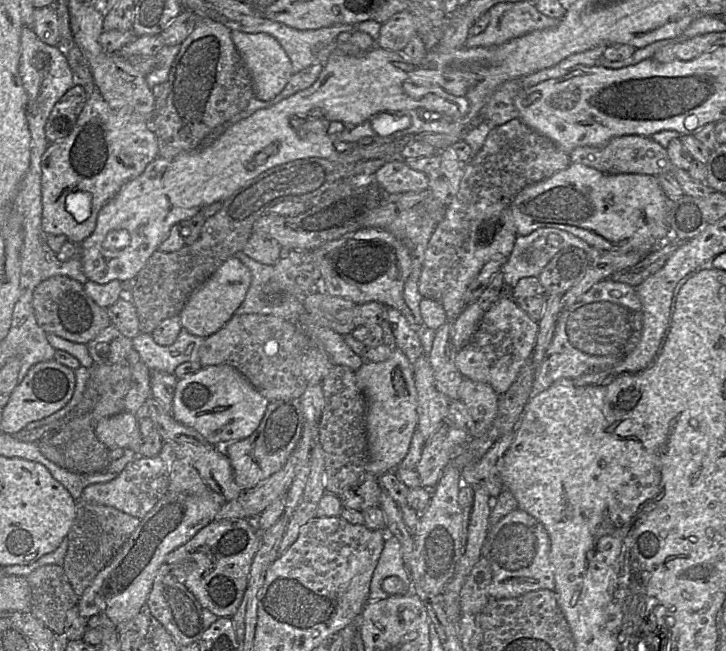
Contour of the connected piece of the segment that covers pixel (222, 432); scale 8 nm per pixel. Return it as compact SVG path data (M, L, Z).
M213 365L178 379L171 415L195 429L213 446L226 446L250 436L259 426L270 401L236 368Z

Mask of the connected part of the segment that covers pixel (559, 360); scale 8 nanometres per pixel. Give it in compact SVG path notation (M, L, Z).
M611 279L599 281L575 298L558 318L551 344L536 370L533 394L545 391L559 379L578 378L617 364L634 348L641 331L642 306L635 288Z

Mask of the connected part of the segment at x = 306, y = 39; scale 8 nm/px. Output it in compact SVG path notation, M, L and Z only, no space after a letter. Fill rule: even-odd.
M266 21L253 26L238 26L244 33L267 33L282 46L297 73L314 63L320 49L336 40L340 33L354 32L356 25L336 24L319 29L298 30L285 24Z

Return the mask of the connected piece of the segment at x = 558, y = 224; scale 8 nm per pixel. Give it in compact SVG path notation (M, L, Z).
M571 162L563 170L522 189L513 199L510 212L518 235L528 235L538 228L557 228L569 232L590 246L618 253L636 251L649 254L671 235L667 223L668 198L657 176L646 174L608 174L581 163Z

